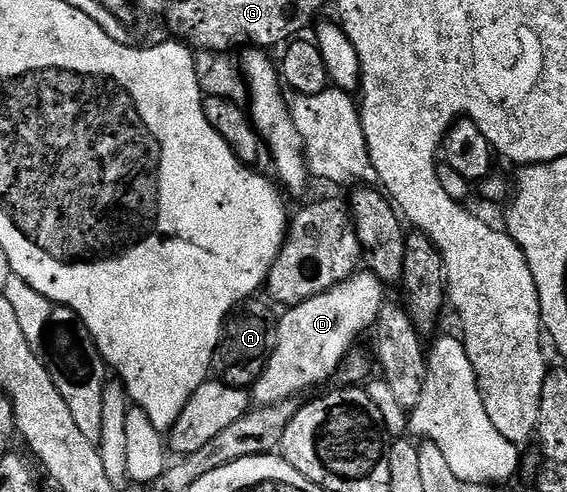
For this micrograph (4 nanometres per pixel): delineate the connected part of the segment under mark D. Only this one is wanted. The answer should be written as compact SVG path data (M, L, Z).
M359 271L347 281L341 281L338 285L328 291L310 297L307 301L302 301L299 305L289 306L285 310L286 314L278 317L278 342L276 351L272 351L270 361L266 365L265 371L259 375L258 380L252 386L252 397L259 406L279 405L282 401L289 401L297 398L297 393L302 393L305 389L310 389L313 385L318 385L321 381L326 381L337 374L340 363L346 358L346 354L355 348L358 336L365 329L373 330L378 324L378 316L383 305L387 304L387 290L382 284L382 280L375 273L369 271Z

